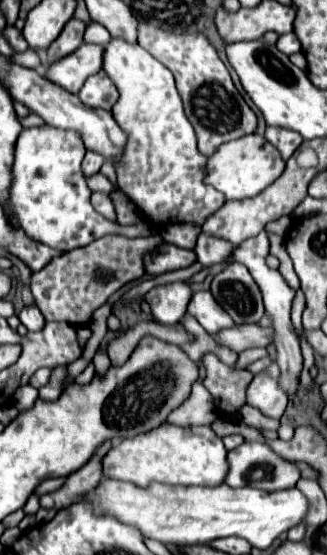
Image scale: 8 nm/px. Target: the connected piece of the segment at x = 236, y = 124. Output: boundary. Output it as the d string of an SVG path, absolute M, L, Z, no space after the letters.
M140 22L138 24L138 44L146 48L156 60L160 60L176 78L176 88L182 96L186 116L194 126L198 138L198 152L204 156L214 154L216 146L230 142L234 138L252 134L256 130L256 114L244 102L236 90L232 76L224 62L220 60L216 48L206 38L204 32L174 32L160 26Z

